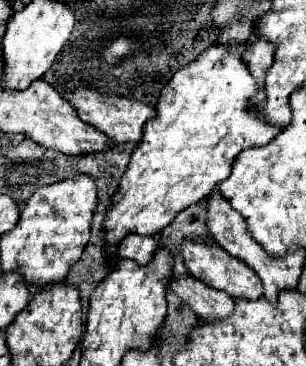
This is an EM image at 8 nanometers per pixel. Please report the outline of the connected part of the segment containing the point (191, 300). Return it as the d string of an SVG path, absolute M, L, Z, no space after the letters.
M191 276L173 282L173 292L183 302L187 302L197 312L197 316L205 322L225 320L235 310L235 300L231 296L215 288L209 288L207 284Z

